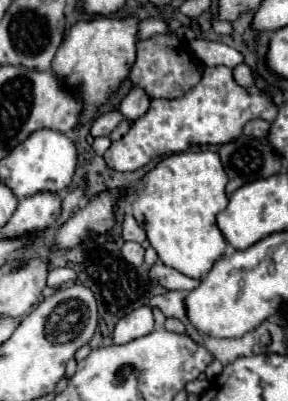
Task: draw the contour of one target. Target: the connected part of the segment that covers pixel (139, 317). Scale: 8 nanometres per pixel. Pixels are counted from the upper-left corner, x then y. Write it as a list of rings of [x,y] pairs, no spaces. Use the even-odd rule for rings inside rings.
[[[141,306],[117,322],[115,332],[113,332],[113,342],[127,344],[135,338],[147,336],[149,332],[153,332],[153,328],[155,328],[155,320],[153,320],[151,308]]]

